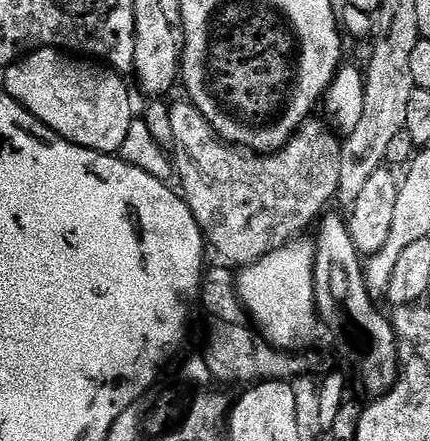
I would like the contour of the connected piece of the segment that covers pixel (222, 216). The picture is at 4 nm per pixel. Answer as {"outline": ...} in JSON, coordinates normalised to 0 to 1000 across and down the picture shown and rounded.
{"outline":[[[435,227],[405,234],[393,254],[407,315],[398,349],[405,358],[412,413],[419,413],[423,426],[419,426],[423,451],[435,458],[453,503],[479,540],[484,560],[493,569],[498,562],[523,587],[516,592],[526,601],[591,599],[602,585],[693,542],[707,528],[700,524],[728,497],[735,501],[758,478],[756,467],[777,456],[795,376],[795,320],[753,274],[747,279],[737,268],[714,272],[665,333],[642,347],[609,349],[574,340],[558,345],[549,333],[514,320],[467,254]]]}

